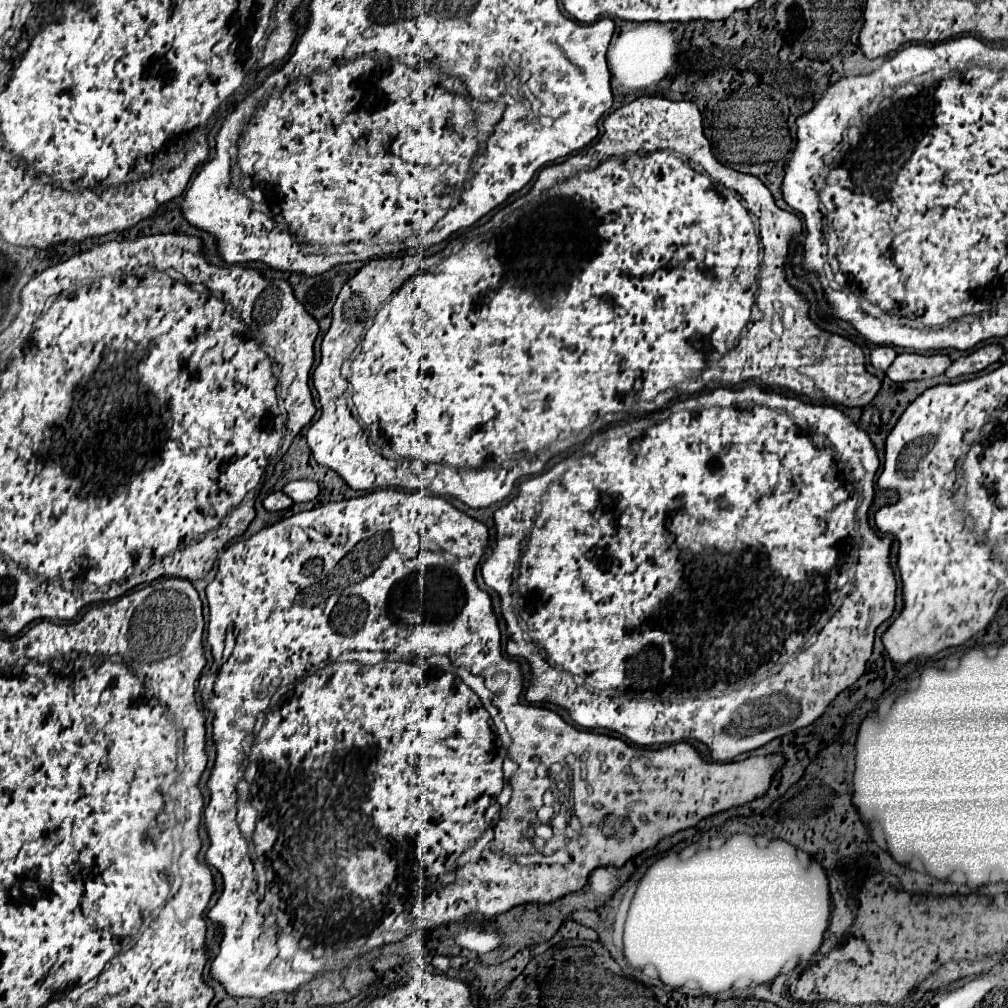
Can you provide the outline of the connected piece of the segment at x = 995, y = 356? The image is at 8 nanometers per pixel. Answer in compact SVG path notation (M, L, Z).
M985 344L981 348L977 348L975 352L963 356L963 358L957 358L945 372L947 378L959 378L959 376L965 376L965 374L973 374L973 372L979 372L983 368L987 368L989 364L997 362L999 358L1003 356L1003 346L1001 344Z

